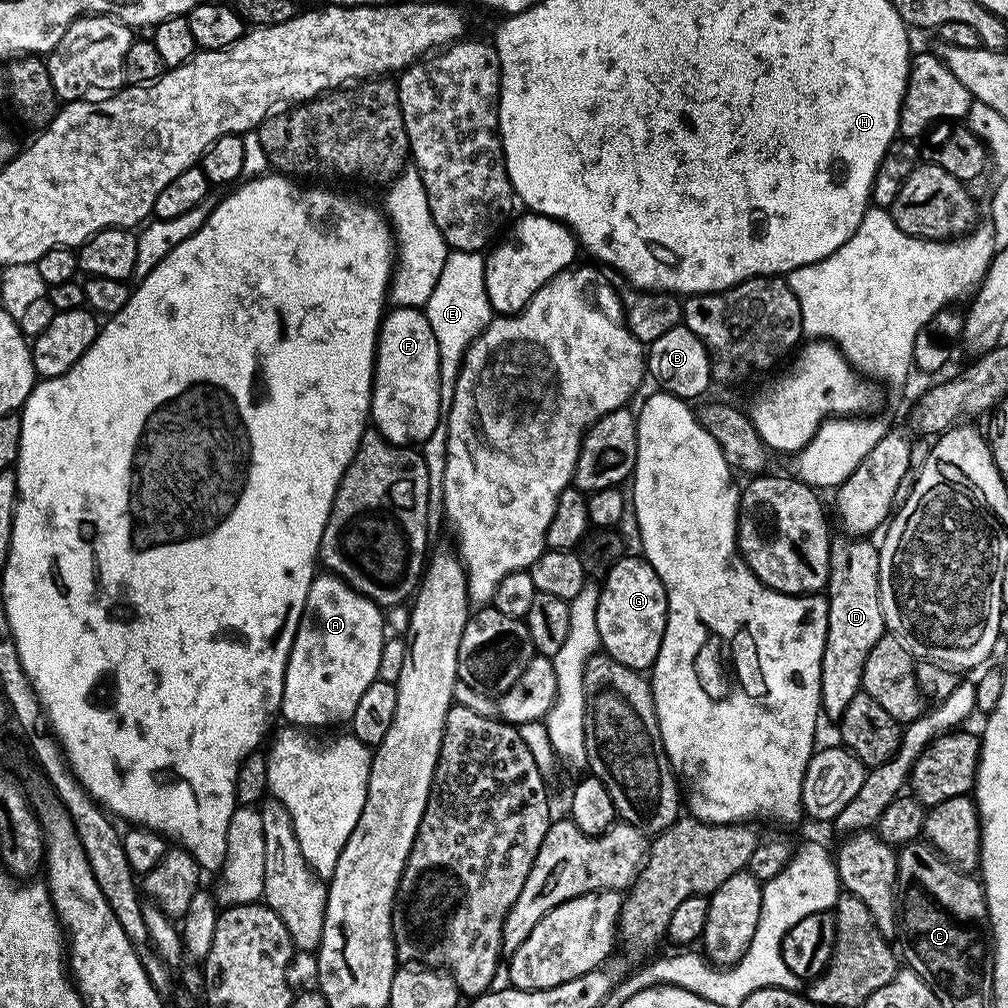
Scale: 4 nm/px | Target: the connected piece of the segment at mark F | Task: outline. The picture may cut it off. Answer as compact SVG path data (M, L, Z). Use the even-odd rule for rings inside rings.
M393 307L380 322L380 334L376 338L376 363L372 370L372 406L370 409L370 420L375 431L384 436L391 444L401 446L420 446L425 440L430 438L434 428L440 423L439 418L439 350L438 342L435 341L434 333L430 328L425 313L418 308L398 308Z

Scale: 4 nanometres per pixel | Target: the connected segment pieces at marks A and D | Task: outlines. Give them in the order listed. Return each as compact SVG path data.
M317 574L312 577L312 585L306 594L306 606L304 612L300 615L298 622L298 630L294 634L294 642L292 649L288 655L288 665L284 671L284 693L282 694L282 702L280 703L280 712L285 716L287 723L292 726L299 726L304 730L312 730L308 728L324 728L327 724L344 724L347 725L351 721L354 709L358 707L358 702L362 698L366 686L370 686L370 682L378 679L378 658L382 658L382 646L386 639L386 616L379 604L375 604L370 598L366 598L362 593L355 592L345 580L339 576L331 574Z
M851 534L832 536L828 567L828 633L822 654L820 706L825 717L839 722L850 706L850 698L862 690L862 670L874 642L886 635L884 611L880 601L880 549L868 538Z

